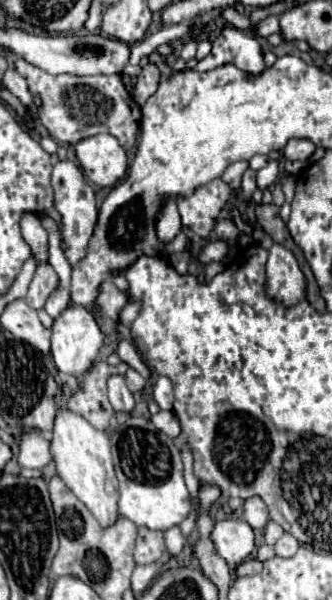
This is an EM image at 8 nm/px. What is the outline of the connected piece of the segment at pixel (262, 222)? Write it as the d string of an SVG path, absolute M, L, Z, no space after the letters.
M257 204L257 208L255 208L255 218L257 218L257 224L273 238L273 242L287 246L287 248L297 256L303 272L305 272L307 276L311 276L311 270L309 270L309 266L307 266L305 258L303 258L303 252L293 244L291 236L285 234L287 226L285 226L285 222L279 218L279 208L277 208L275 204Z

